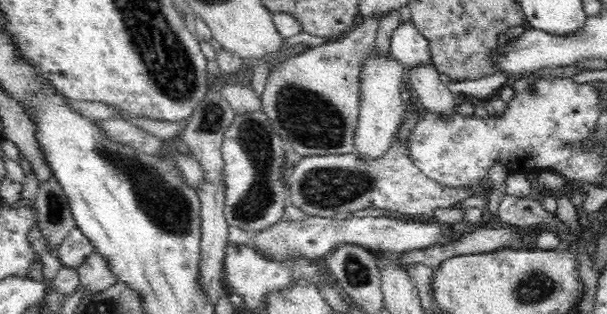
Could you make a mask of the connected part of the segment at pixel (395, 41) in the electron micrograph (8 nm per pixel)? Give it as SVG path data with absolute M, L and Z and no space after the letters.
M402 22L391 37L390 52L406 68L416 65L434 65L431 59L430 43L412 23Z

